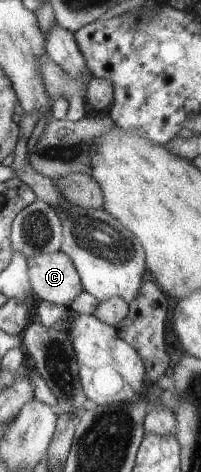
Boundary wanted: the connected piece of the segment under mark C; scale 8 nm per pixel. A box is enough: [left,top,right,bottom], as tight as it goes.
[28,251,84,308]

